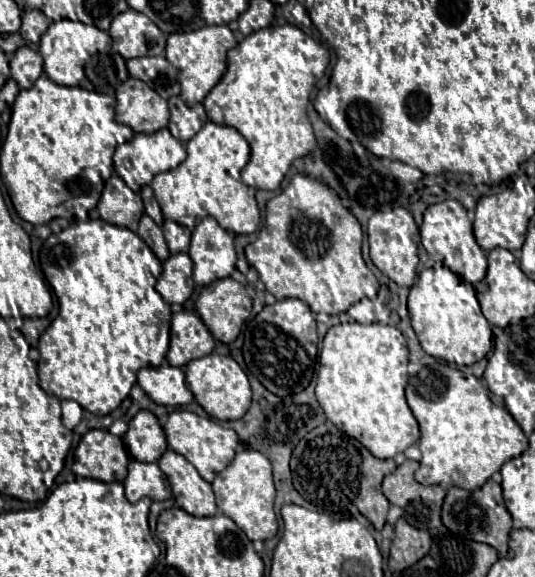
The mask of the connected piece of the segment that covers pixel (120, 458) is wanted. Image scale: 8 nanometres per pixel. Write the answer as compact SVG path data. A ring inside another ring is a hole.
M103 429L85 433L75 449L73 473L97 481L123 481L127 477L129 455L121 437Z

